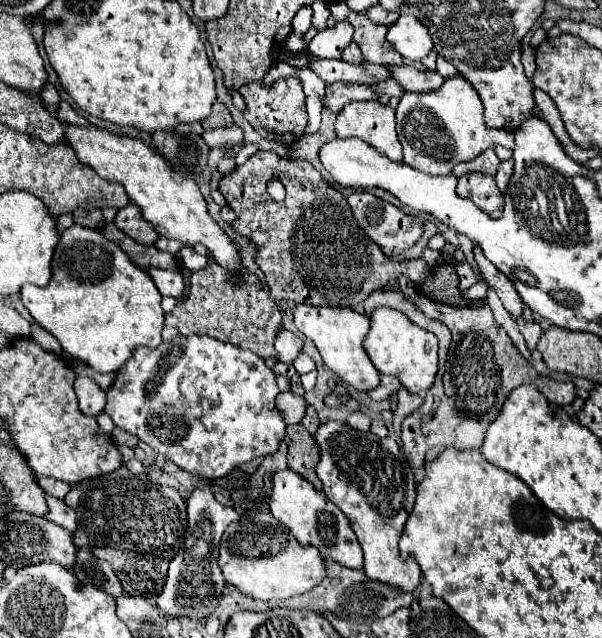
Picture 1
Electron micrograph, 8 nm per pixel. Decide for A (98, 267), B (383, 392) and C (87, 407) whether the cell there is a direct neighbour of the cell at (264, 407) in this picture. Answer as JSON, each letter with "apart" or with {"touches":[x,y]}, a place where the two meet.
{"A":{"touches":[133,351]},"B":"apart","C":{"touches":[105,401]}}

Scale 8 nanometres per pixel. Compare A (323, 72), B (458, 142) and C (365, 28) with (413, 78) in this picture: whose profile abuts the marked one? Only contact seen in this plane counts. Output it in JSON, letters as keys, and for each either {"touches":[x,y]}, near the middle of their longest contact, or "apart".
{"A":{"touches":[386,69]},"B":{"touches":[425,91]},"C":{"touches":[394,65]}}

